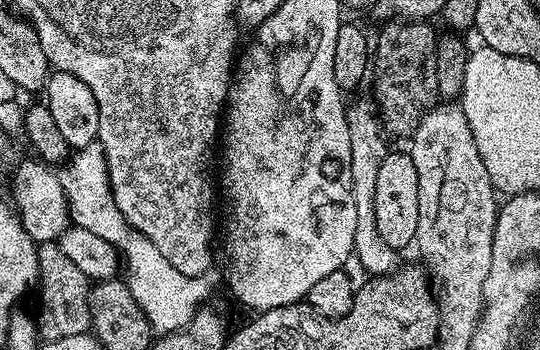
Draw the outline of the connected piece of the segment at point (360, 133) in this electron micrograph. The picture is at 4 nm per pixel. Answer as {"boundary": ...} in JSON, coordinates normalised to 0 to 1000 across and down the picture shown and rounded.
{"boundary":[[[693,286],[657,289],[641,303],[646,351],[646,443],[650,446],[650,531],[654,580],[661,591],[661,660],[654,729],[676,763],[687,791],[711,791],[741,766],[741,714],[720,706],[713,683],[698,663],[698,614],[694,611],[694,537],[706,466],[713,466],[720,434],[717,403],[709,394],[713,360],[698,320]]]}

